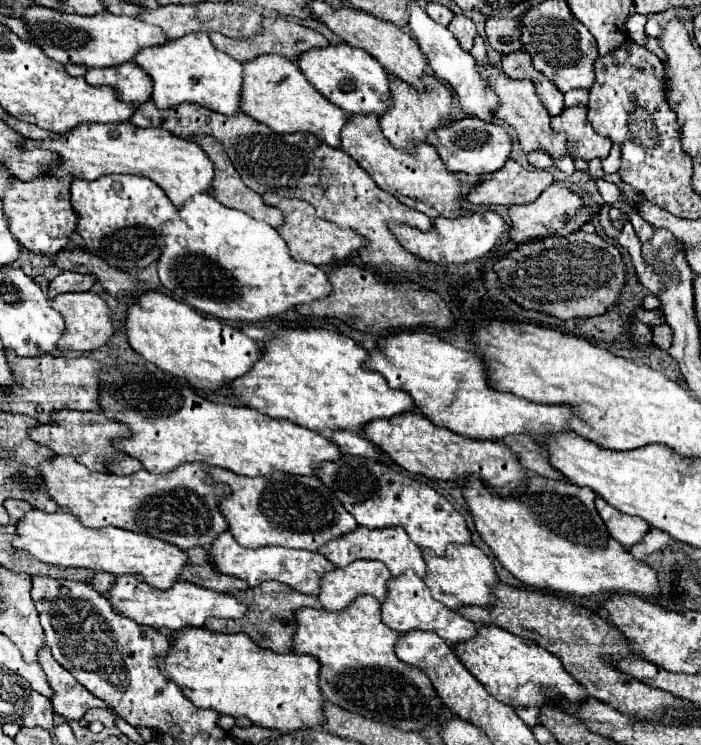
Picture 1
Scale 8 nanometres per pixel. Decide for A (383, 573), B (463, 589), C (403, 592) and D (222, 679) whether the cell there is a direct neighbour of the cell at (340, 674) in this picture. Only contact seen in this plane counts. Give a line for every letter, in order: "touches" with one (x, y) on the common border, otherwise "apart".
A: touches (353, 602)
B: apart
C: touches (386, 623)
D: touches (319, 670)

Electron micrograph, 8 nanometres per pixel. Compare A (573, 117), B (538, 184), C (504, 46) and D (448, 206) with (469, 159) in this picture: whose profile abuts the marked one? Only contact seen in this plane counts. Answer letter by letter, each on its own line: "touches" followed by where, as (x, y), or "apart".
A: apart
B: touches (495, 170)
C: apart
D: touches (440, 157)

